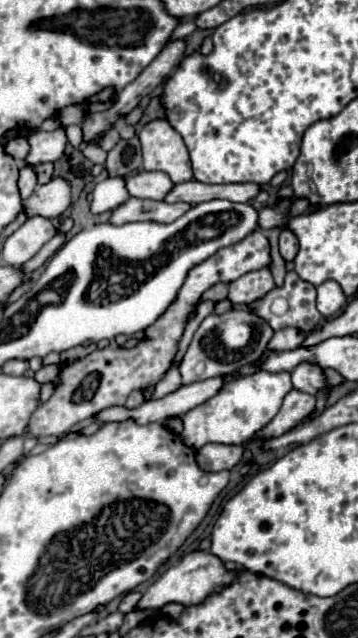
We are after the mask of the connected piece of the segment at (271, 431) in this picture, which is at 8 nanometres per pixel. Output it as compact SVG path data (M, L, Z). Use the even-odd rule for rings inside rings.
M291 390L285 396L283 406L277 412L277 416L261 432L257 432L255 438L269 440L269 438L275 438L275 436L289 432L299 422L303 422L303 418L307 418L313 412L313 408L315 408L315 396L299 392L299 390Z

